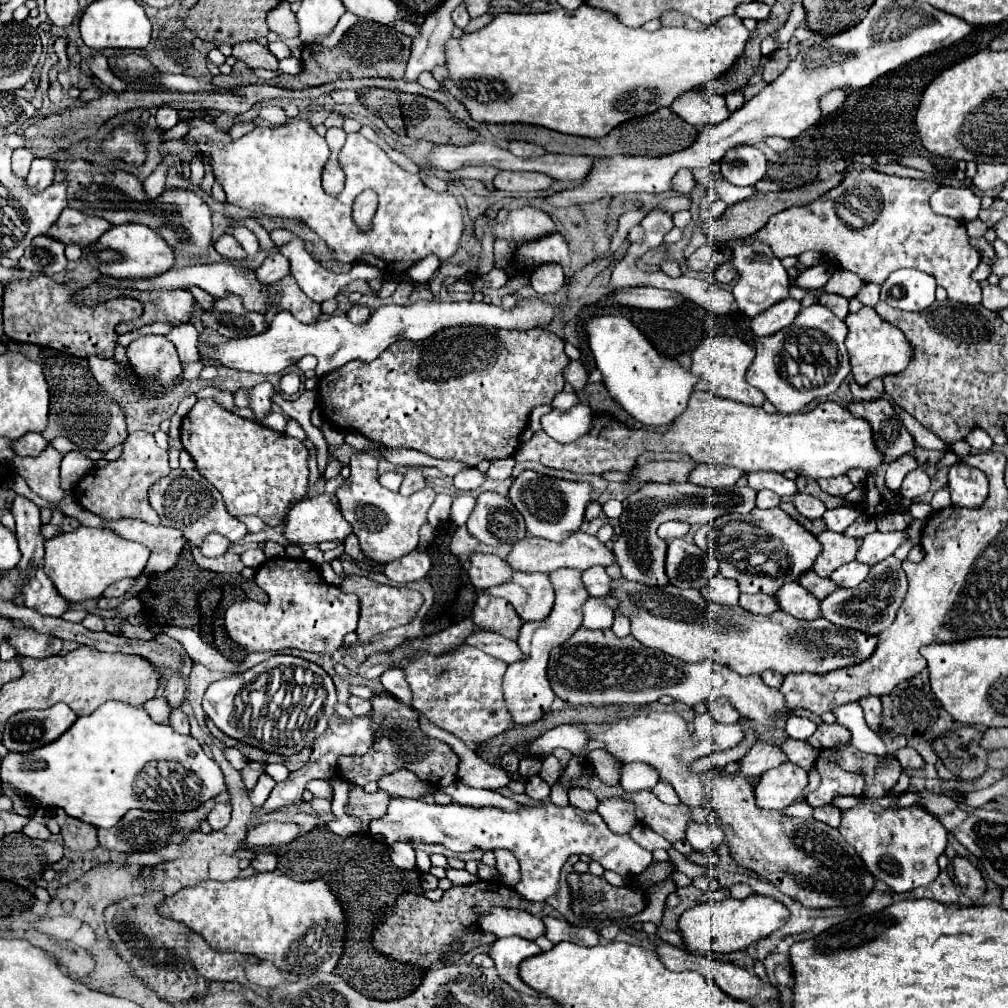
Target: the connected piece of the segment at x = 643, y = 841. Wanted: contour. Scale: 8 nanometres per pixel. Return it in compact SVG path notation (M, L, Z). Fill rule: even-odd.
M637 825L629 832L629 835L635 842L651 852L656 849L668 850L673 846L647 826Z

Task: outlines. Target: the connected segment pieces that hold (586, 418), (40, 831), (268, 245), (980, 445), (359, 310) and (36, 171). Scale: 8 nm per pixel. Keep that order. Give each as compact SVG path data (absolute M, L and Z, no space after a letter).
M577 404L571 410L553 410L541 418L543 430L557 442L575 442L591 432L593 410L587 404Z
M33 818L29 820L29 824L23 828L23 834L27 834L29 838L41 838L41 840L49 840L51 838L51 832L47 826L35 822Z
M243 220L241 224L243 224L243 226L247 226L247 228L257 236L261 250L267 250L267 252L269 252L269 250L275 247L274 242L270 238L269 232L267 232L267 230L263 230L255 220Z
M975 428L973 432L969 432L969 436L965 438L969 444L971 444L971 448L975 448L975 450L991 450L991 446L993 446L993 440L989 438L989 434L987 432L983 432L981 428Z
M355 304L349 312L347 312L347 316L355 322L355 324L361 324L361 322L365 322L367 318L369 318L369 314L371 314L371 308L367 308L367 306L361 306L361 304Z
M35 158L31 164L27 182L35 190L43 190L53 182L53 176L55 176L55 160L53 158Z

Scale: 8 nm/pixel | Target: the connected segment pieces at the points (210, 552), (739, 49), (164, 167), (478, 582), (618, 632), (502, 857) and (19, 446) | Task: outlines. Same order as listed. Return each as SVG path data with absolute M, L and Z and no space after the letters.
M211 532L211 534L207 534L207 538L199 546L199 550L207 558L217 558L217 556L223 556L229 550L229 542L227 542L225 536L219 536L217 532Z
M581 4L577 10L573 10L569 14L563 8L551 10L551 12L537 12L537 14L509 14L509 12L503 12L503 14L497 14L495 20L491 24L487 24L485 28L481 28L481 30L477 30L473 34L463 34L459 40L451 38L445 44L447 68L449 68L449 80L445 82L445 88L449 90L449 94L453 94L459 102L463 102L467 106L471 118L477 120L477 122L495 122L495 124L499 124L499 122L501 124L523 122L523 124L535 124L535 126L551 128L551 130L557 130L557 132L563 132L563 134L601 138L601 136L609 134L615 126L619 126L621 122L625 122L629 118L653 114L659 108L669 108L675 102L675 98L681 96L681 92L695 90L695 88L703 86L707 80L719 78L721 74L725 74L743 56L747 38L749 38L749 30L743 26L741 18L737 18L735 14L725 16L715 26L705 28L705 30L659 28L655 32L647 32L643 28L623 26L617 16L609 16L609 12L603 12L599 8L591 8L587 4Z
M175 154L168 155L165 160L158 165L156 170L143 182L143 188L151 200L157 198L165 187L167 170L175 166L179 173L182 173L180 159Z
M473 554L469 578L475 588L487 590L511 580L513 568L507 568L507 562L493 554Z
M617 614L615 616L615 622L611 626L611 630L615 632L615 636L627 636L631 632L631 622L627 620L627 616L623 614Z
M505 848L501 850L495 850L495 858L497 858L497 870L503 874L505 878L505 884L507 886L515 886L521 878L521 872L519 872L519 860L515 860L513 852L505 852Z
M29 432L27 436L23 436L21 440L13 442L13 448L19 456L39 456L43 452L43 448L47 448L47 444L51 444L49 440L43 440L41 434Z

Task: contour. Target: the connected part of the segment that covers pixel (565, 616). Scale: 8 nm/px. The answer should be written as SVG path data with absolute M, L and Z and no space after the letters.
M555 570L551 572L551 582L555 588L555 606L551 614L541 620L541 622L525 622L519 630L517 644L523 650L525 658L521 662L509 664L505 676L503 676L503 694L505 694L505 704L511 714L511 720L515 726L529 726L543 718L543 714L549 712L551 702L555 700L555 694L549 686L547 680L547 662L549 662L549 652L551 648L557 648L563 644L571 632L575 632L581 626L581 604L589 596L587 590L581 584L581 572L579 570Z

